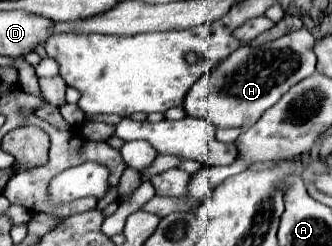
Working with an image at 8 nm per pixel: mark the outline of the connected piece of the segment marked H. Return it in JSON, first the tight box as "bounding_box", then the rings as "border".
{"bounding_box":[183,27,315,127],"border":[[[303,27],[299,31],[291,31],[271,43],[259,47],[239,47],[233,51],[221,65],[207,75],[203,75],[187,93],[183,109],[191,117],[201,117],[213,123],[215,127],[251,127],[271,105],[275,105],[293,85],[303,81],[305,77],[315,73],[315,55],[311,51],[315,37]]]}

